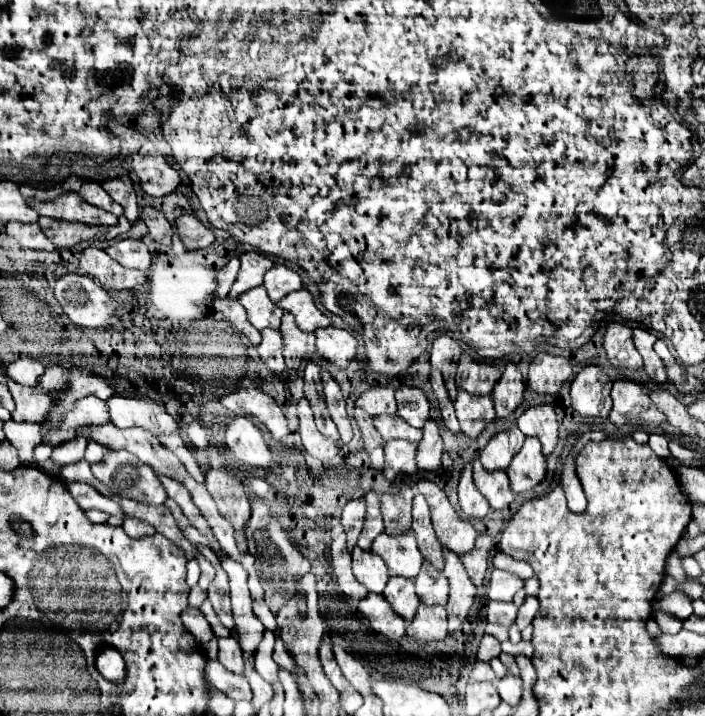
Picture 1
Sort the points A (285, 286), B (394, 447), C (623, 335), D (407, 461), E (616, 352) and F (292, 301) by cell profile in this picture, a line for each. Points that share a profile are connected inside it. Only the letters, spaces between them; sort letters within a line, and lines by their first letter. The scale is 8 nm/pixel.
A
B D
C E
F

